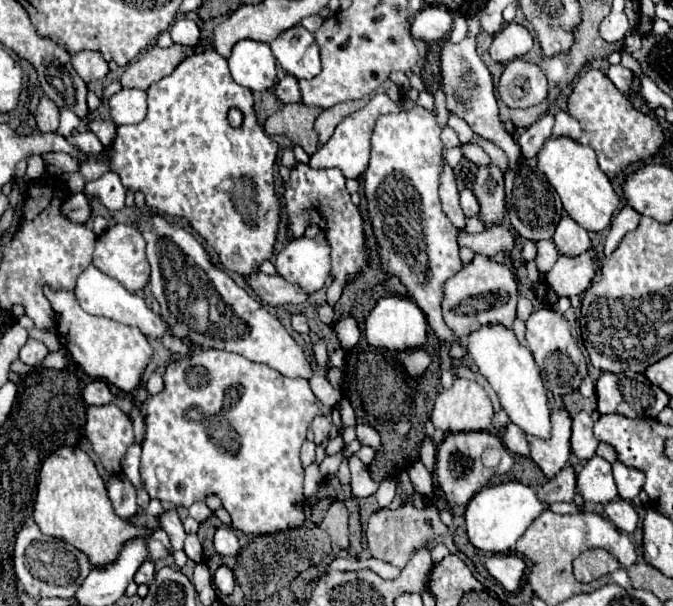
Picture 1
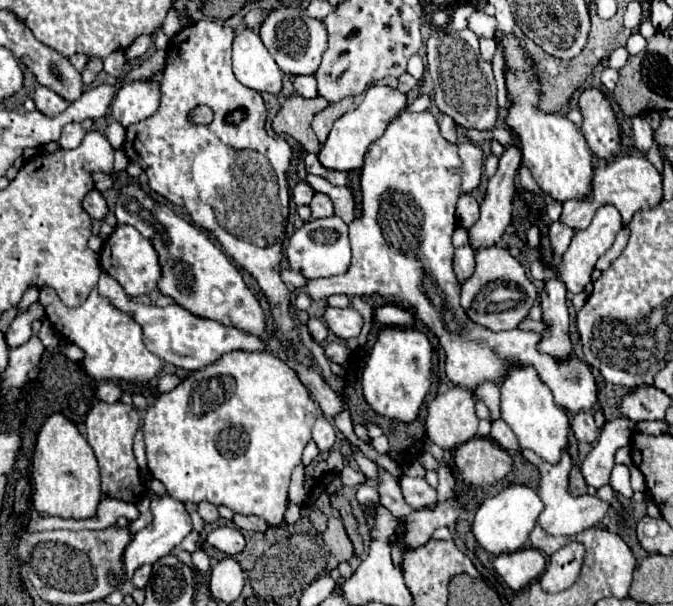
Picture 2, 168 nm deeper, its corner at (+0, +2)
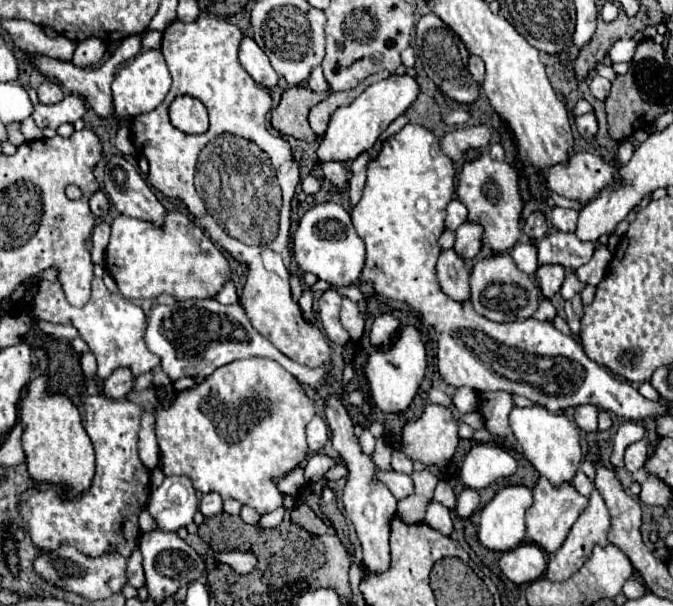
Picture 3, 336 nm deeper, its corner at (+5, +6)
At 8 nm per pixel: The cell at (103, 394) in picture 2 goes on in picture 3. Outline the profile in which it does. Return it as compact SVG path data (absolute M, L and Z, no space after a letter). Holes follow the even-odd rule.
M119 368L103 382L105 384L105 394L113 400L125 398L133 390L133 382L135 382L133 372L129 368Z

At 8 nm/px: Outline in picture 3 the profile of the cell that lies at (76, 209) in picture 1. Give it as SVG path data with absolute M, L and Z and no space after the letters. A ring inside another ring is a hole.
M97 190L97 192L91 196L89 204L91 204L91 212L93 212L97 218L103 218L103 216L109 212L109 208L111 208L109 198L107 198L101 190Z

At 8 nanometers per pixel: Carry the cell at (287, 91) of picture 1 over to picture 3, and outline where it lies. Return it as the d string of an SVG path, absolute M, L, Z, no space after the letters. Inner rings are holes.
M319 66L311 72L311 76L309 76L309 80L307 80L307 86L309 86L311 90L315 90L315 92L319 92L319 90L329 90L329 88L327 88L327 80L323 78L323 72L321 72Z

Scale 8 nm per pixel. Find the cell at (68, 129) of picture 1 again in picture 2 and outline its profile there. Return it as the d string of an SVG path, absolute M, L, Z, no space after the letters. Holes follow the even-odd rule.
M70 122L70 124L66 124L66 126L62 128L62 138L58 140L58 144L60 144L60 148L64 148L64 150L78 148L80 142L82 142L82 138L84 138L84 134L86 134L86 130L84 130L78 122Z

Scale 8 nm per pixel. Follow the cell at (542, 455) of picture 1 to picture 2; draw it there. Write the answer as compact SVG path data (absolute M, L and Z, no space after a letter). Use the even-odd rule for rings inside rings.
M522 450L524 458L532 464L538 466L540 470L540 488L538 488L538 494L540 494L540 500L544 502L544 512L540 514L538 518L538 524L544 526L544 530L548 534L554 534L554 536L562 536L562 534L578 534L590 526L596 526L600 524L600 520L604 518L606 510L608 510L608 504L598 500L596 496L570 496L568 492L568 472L572 468L572 458L570 454L564 450L564 456L560 456L558 464L548 464L544 460L540 460L540 456L536 456L532 450Z

